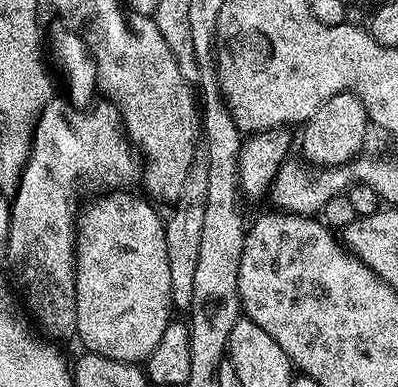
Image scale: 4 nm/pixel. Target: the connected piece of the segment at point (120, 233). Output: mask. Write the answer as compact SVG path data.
M112 190L107 194L97 195L95 198L89 199L92 200L83 205L78 213L78 219L76 222L76 336L78 340L81 340L85 345L83 346L87 351L97 352L99 356L105 356L111 360L124 360L128 364L139 365L141 362L147 361L150 354L154 354L154 346L158 346L158 341L162 339L162 333L166 331L166 326L168 325L169 320L173 319L174 309L172 306L172 287L170 286L170 258L166 258L166 234L164 233L164 220L162 216L159 216L155 212L157 209L153 207L151 203L143 195L135 196L132 193L132 190Z

